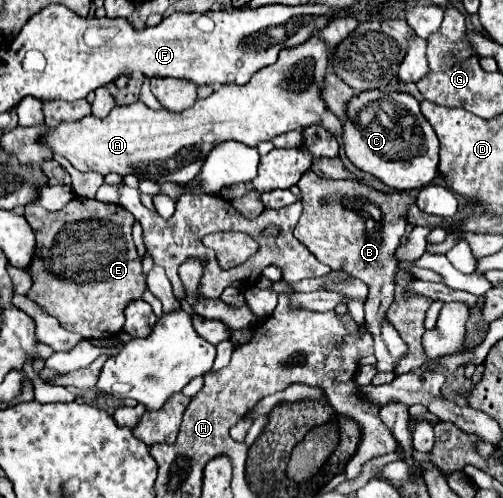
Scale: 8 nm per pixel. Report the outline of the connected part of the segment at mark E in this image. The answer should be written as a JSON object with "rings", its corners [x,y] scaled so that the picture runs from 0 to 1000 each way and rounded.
{"rings":[[[151,396],[111,428],[56,408],[48,436],[72,472],[72,508],[83,520],[52,540],[64,556],[56,596],[111,637],[127,661],[171,681],[235,673],[247,653],[247,616],[266,596],[278,600],[290,576],[282,524],[262,484],[262,428],[227,408]]]}

